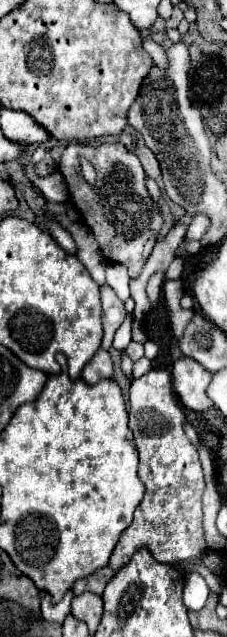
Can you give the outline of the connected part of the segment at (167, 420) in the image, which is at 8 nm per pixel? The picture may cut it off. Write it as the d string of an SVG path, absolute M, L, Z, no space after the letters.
M151 370L145 376L131 382L129 392L129 428L135 438L139 452L139 478L145 484L145 496L135 510L135 518L129 528L121 534L111 560L105 568L77 580L73 586L75 594L93 592L103 594L107 582L125 566L131 556L141 548L149 548L157 562L163 564L181 564L195 560L207 550L203 536L203 510L201 494L205 488L203 470L197 456L197 450L189 442L185 430L185 414L173 392L171 374L167 370Z

